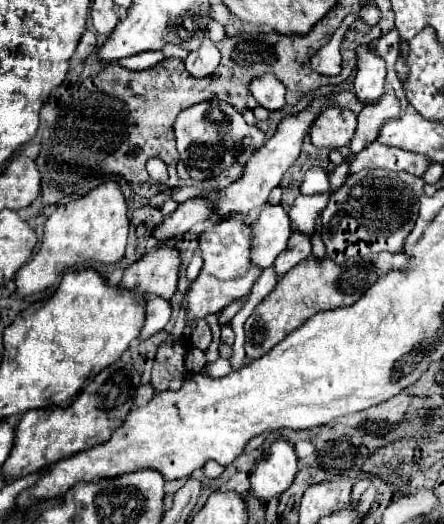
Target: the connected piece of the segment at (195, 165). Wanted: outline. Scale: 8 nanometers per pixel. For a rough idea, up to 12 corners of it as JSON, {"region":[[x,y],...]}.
{"region":[[208,99],[172,129],[194,181],[244,165],[264,143],[234,107]]}

